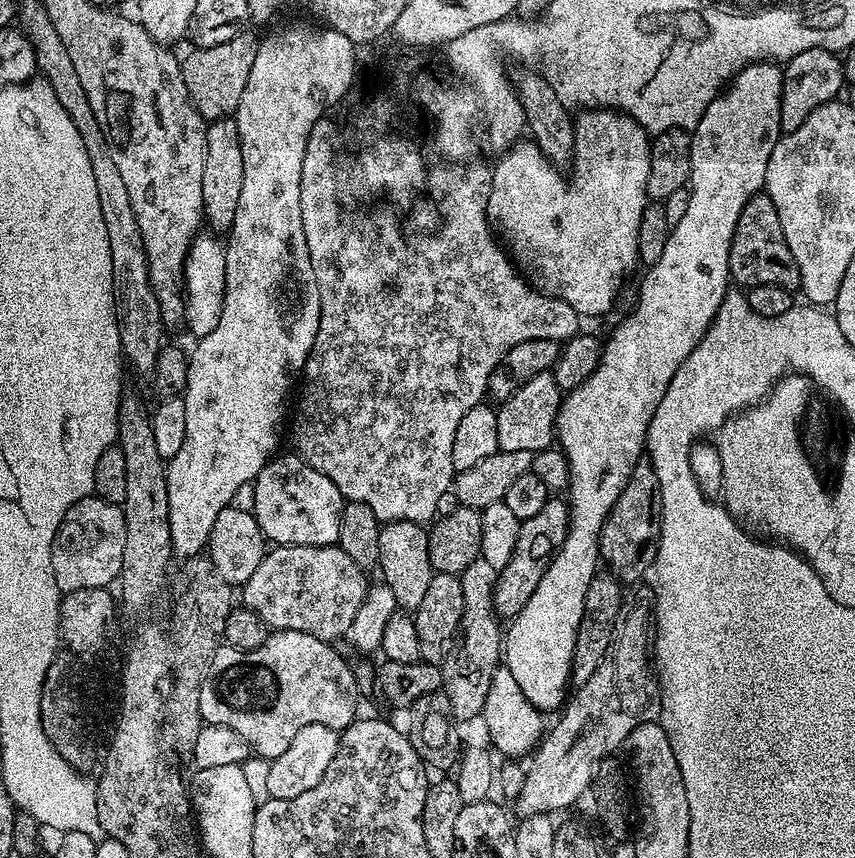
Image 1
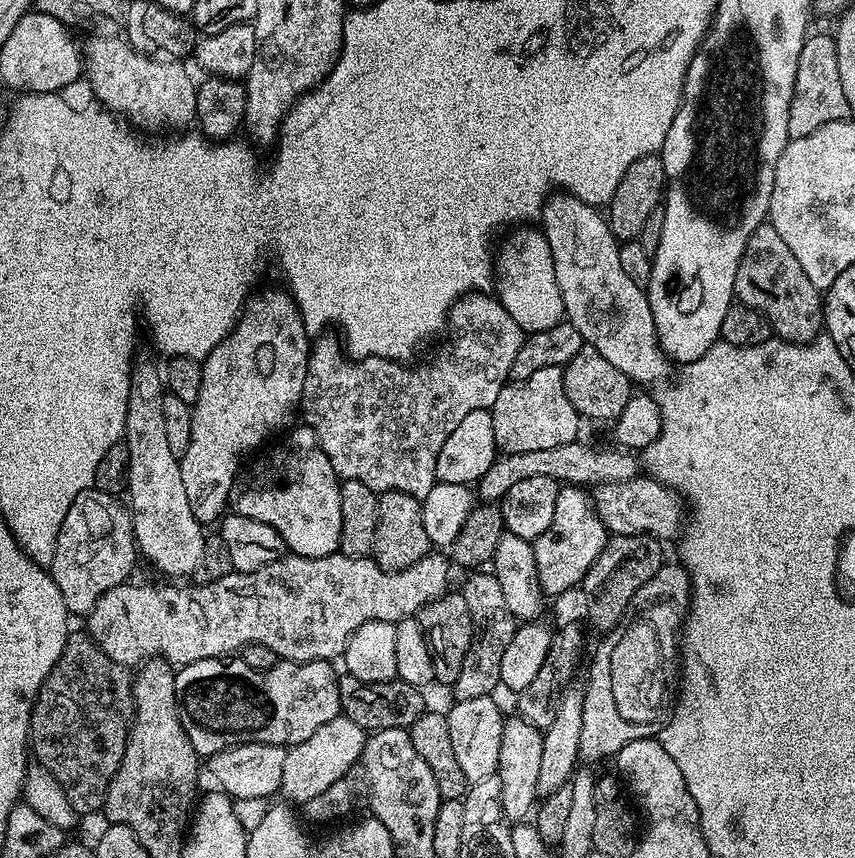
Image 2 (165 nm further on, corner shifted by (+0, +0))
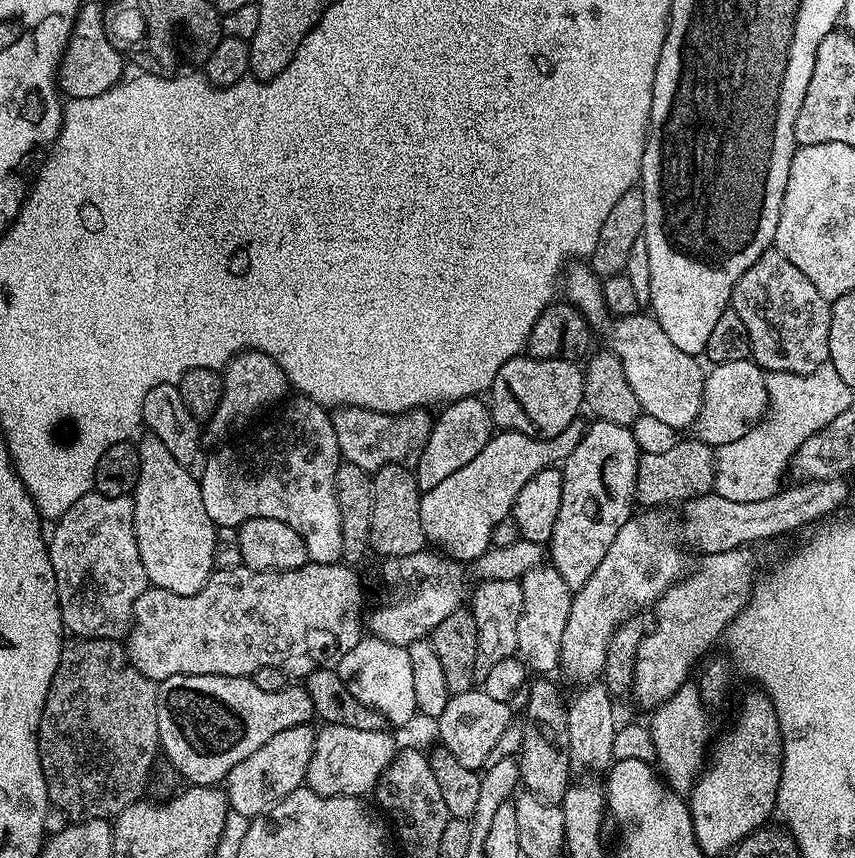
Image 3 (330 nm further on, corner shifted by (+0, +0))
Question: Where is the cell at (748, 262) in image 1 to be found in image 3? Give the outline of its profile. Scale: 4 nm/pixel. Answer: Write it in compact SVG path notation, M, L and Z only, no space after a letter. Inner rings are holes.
M763 252L758 262L738 278L730 306L738 318L742 318L746 334L750 334L751 359L765 373L810 374L829 363L832 305L818 294L814 282L810 282L810 278L806 278L806 274L782 253Z

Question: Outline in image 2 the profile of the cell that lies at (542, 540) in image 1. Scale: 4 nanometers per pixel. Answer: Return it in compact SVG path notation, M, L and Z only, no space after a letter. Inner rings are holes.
M580 486L561 487L558 503L554 505L554 522L550 530L534 542L534 562L538 562L538 582L545 597L560 596L572 587L579 585L584 575L594 566L598 554L602 554L604 544L609 538L602 518L598 518L592 506L591 495Z

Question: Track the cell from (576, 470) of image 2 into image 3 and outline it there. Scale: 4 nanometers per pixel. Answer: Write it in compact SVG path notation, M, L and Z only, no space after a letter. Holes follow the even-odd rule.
M695 438L677 439L666 454L643 454L638 462L636 475L636 500L649 509L656 510L660 504L676 504L692 500L695 496L709 495L716 487L716 453L713 445Z

